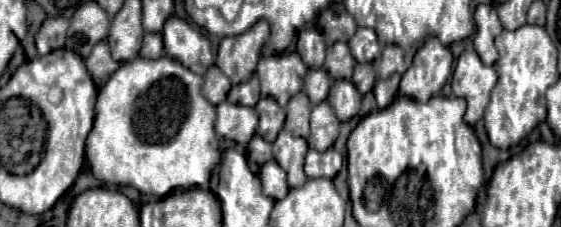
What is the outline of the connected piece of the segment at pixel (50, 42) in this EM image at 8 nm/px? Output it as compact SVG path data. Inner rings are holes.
M48 18L40 32L36 34L35 45L40 56L50 54L52 50L64 48L66 40L66 30L68 30L68 20L66 18Z

